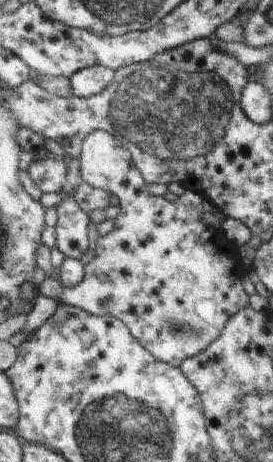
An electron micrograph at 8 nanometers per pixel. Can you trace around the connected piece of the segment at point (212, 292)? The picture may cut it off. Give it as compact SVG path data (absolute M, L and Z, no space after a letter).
M94 131L90 133L83 142L81 150L81 171L82 176L86 179L88 184L91 184L97 189L102 189L107 193L116 195L120 200L120 212L114 220L114 228L107 234L98 236L96 239L96 248L94 250L94 258L90 261L90 264L85 266L84 280L77 284L75 287L65 287L65 293L62 295L60 303L70 304L75 307L83 308L85 311L90 311L90 314L98 316L104 316L106 314L121 319L126 323L126 326L131 330L134 338L137 338L141 345L149 350L157 359L169 365L180 367L181 364L189 358L200 354L201 351L205 351L209 346L221 336L227 322L242 309L249 306L250 302L248 298L248 292L244 290L244 284L242 284L242 276L246 274L247 266L242 268L242 263L238 258L234 258L228 250L224 250L218 242L214 242L206 234L215 227L206 226L202 222L202 216L204 216L204 208L202 208L202 200L205 197L205 192L197 192L191 188L187 188L186 191L178 198L173 199L169 195L162 197L150 196L148 194L148 183L141 175L140 169L136 166L133 154L130 152L130 148L126 146L126 142L122 141L119 136L114 136L108 131Z

